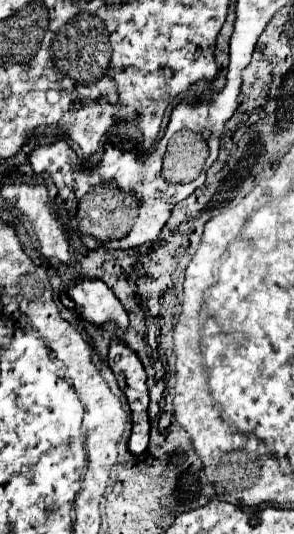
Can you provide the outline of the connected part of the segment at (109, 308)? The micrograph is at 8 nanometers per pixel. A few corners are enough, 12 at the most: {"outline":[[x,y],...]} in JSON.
{"outline":[[83,278],[67,288],[81,316],[101,326],[129,326],[105,282]]}

